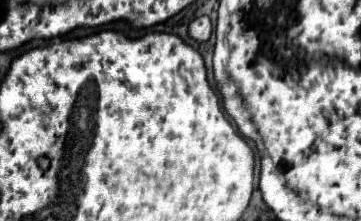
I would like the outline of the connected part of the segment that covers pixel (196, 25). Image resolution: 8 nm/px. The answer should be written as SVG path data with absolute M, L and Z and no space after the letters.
M200 16L200 18L192 20L190 26L188 26L188 34L190 34L190 38L194 38L198 42L206 42L210 38L210 34L212 34L210 18L208 16Z

